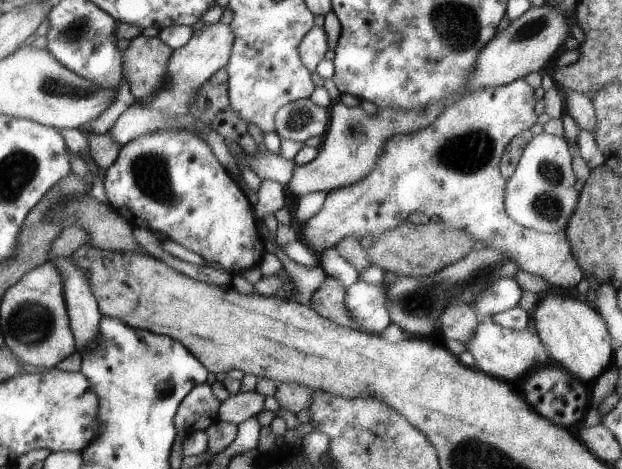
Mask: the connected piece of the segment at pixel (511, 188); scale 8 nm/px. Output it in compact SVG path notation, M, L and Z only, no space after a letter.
M544 132L532 136L523 149L513 174L506 179L506 213L518 225L540 233L561 231L578 204L579 192L574 188L577 184L571 169L567 140Z

